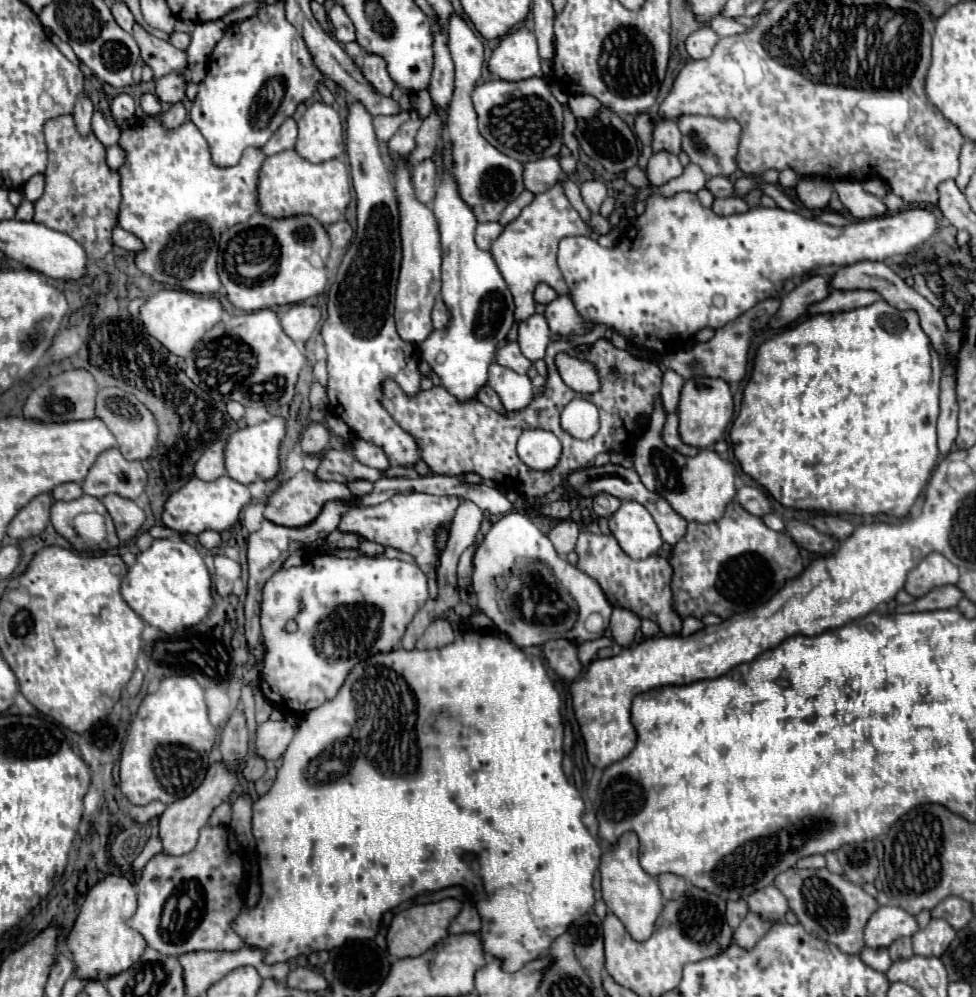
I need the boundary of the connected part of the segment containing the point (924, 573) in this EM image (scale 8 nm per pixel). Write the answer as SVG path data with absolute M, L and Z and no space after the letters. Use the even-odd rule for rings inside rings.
M928 554L908 576L904 590L914 596L920 598L924 594L928 594L932 588L944 586L944 584L956 584L958 582L958 568L948 562L942 554Z

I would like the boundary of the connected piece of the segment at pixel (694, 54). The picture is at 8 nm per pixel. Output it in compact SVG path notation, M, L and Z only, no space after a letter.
M702 26L700 30L696 30L694 34L688 36L686 40L686 50L690 54L690 58L694 60L700 60L700 58L708 58L718 42L718 34L712 32L710 26Z

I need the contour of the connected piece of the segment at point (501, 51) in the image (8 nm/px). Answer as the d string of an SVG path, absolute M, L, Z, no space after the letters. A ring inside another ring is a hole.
M518 28L508 34L488 60L488 68L496 78L508 82L518 82L532 76L542 78L534 32L528 28Z

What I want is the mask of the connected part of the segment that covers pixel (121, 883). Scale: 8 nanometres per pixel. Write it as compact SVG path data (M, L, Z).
M106 876L86 894L86 902L82 904L74 928L68 934L68 948L74 954L76 974L84 974L84 978L100 974L98 980L106 980L112 974L128 970L140 960L148 944L140 932L128 926L130 918L136 914L136 908L136 886L126 876Z

